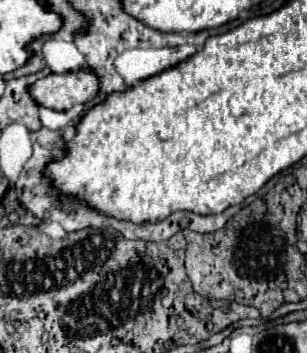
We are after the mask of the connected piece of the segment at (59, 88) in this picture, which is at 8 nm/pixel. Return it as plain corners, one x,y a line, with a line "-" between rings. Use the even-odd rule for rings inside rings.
90,70
48,74
28,86
28,94
38,106
66,112
76,104
86,104
98,94
98,78

